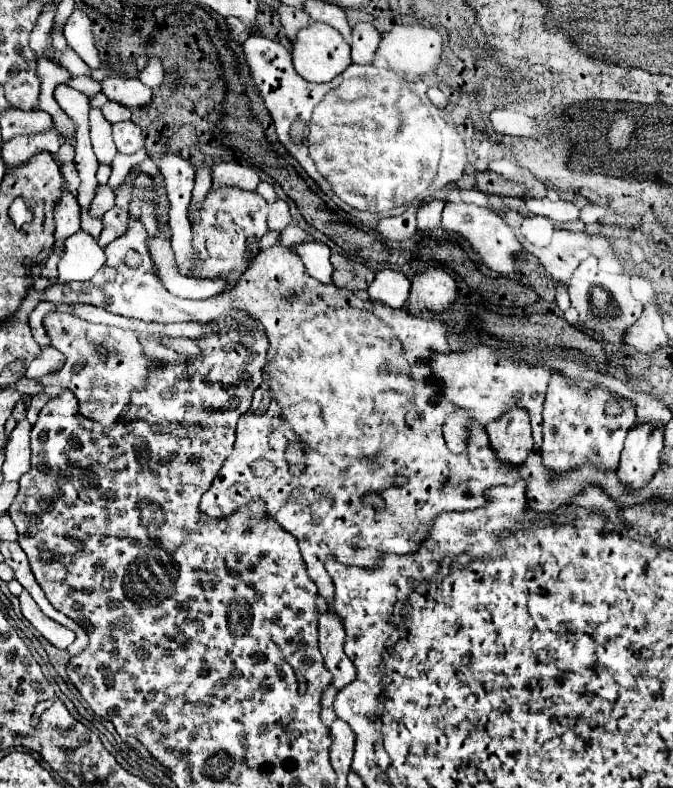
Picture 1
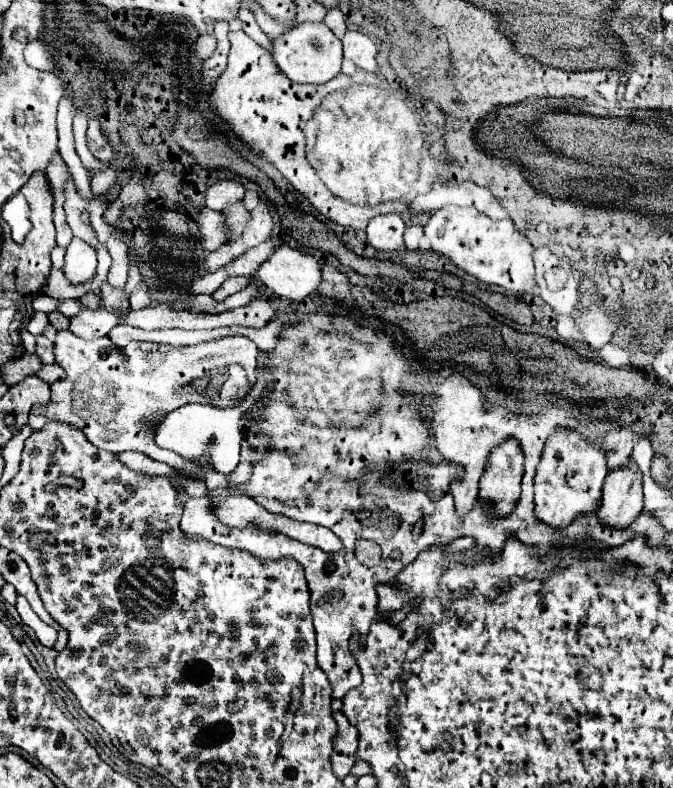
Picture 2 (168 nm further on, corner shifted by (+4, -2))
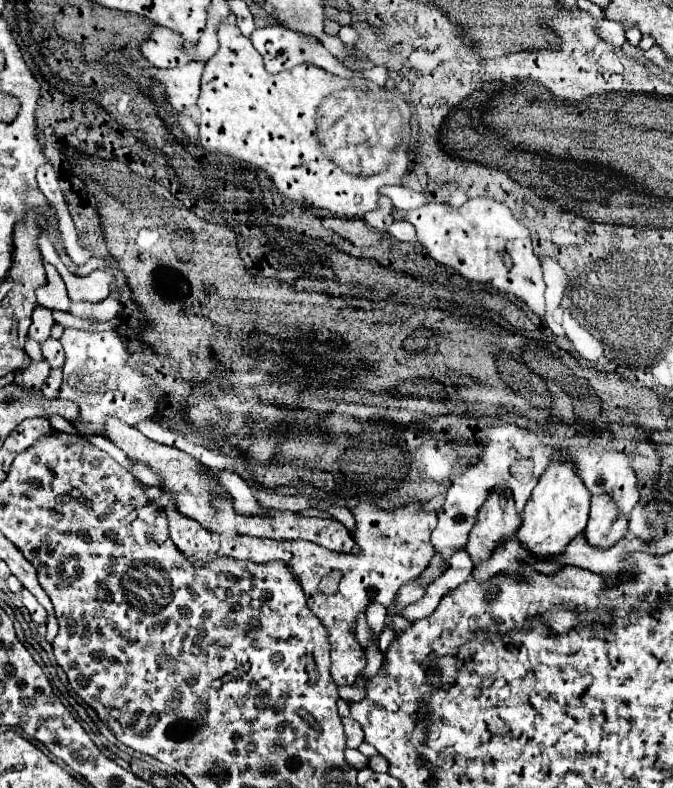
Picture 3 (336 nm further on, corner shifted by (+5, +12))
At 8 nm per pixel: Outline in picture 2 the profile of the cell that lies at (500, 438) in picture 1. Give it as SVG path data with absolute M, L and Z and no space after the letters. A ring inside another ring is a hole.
M505 441L491 451L489 463L481 477L479 499L493 503L495 515L509 515L519 501L523 477L523 455L519 443Z

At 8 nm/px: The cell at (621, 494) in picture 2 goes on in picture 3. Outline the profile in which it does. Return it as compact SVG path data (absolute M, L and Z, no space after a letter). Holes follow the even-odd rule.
M600 493L592 497L590 519L584 529L590 545L610 547L620 541L628 531L628 519L618 511L616 501L610 493Z

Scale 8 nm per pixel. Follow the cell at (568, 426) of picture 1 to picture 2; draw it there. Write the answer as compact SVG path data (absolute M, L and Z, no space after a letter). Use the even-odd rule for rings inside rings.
M561 429L549 437L535 475L535 517L555 529L565 529L577 517L593 513L607 477L605 453L579 433Z

